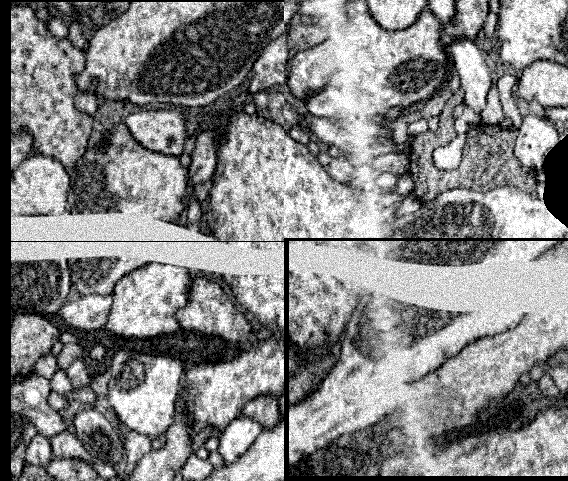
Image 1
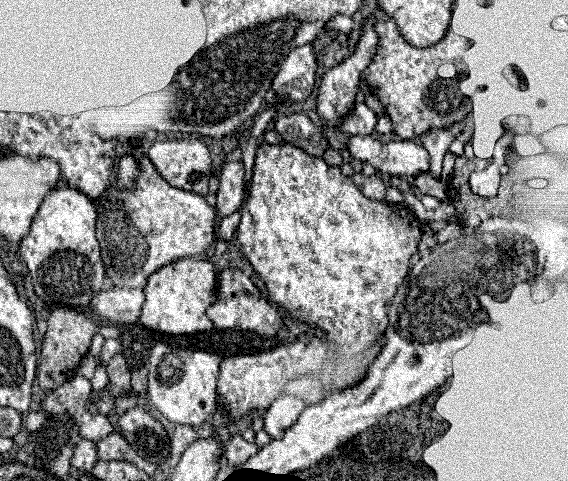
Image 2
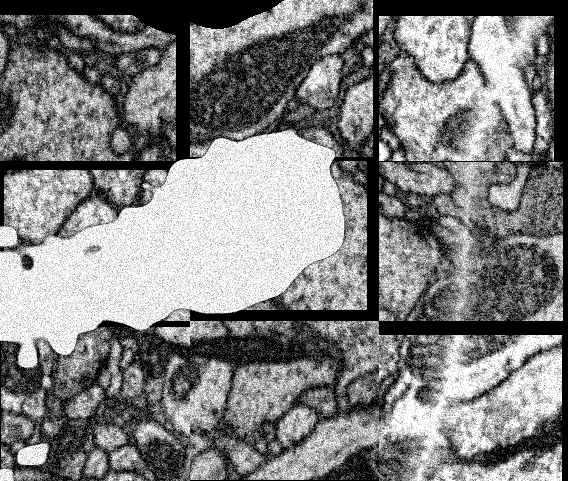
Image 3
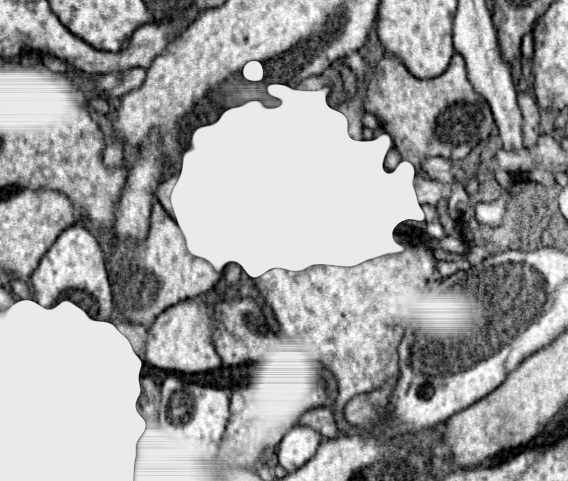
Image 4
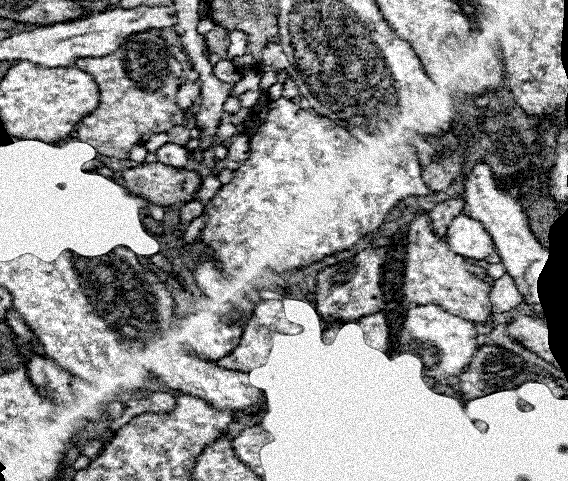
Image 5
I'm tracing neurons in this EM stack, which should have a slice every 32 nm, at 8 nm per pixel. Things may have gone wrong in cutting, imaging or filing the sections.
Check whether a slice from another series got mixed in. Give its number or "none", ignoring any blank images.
none

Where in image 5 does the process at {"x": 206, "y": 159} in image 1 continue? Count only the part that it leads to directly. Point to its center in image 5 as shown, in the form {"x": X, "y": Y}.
{"x": 207, "y": 275}

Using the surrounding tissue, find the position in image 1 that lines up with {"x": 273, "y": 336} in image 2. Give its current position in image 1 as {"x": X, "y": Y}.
{"x": 236, "y": 343}

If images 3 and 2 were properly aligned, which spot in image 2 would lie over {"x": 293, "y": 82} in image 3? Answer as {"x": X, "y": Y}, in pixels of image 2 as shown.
{"x": 269, "y": 72}

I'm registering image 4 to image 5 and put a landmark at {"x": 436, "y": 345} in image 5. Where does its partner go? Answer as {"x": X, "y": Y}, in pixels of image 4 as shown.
{"x": 190, "y": 420}

